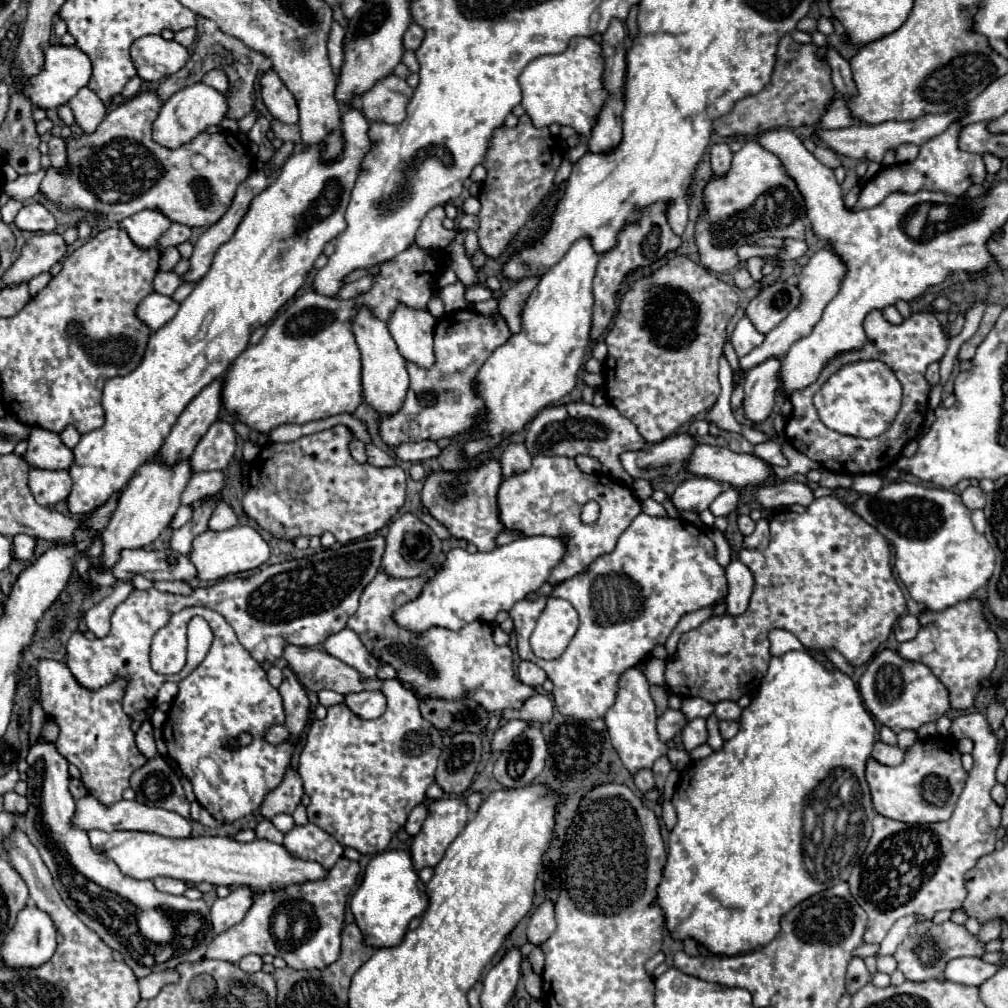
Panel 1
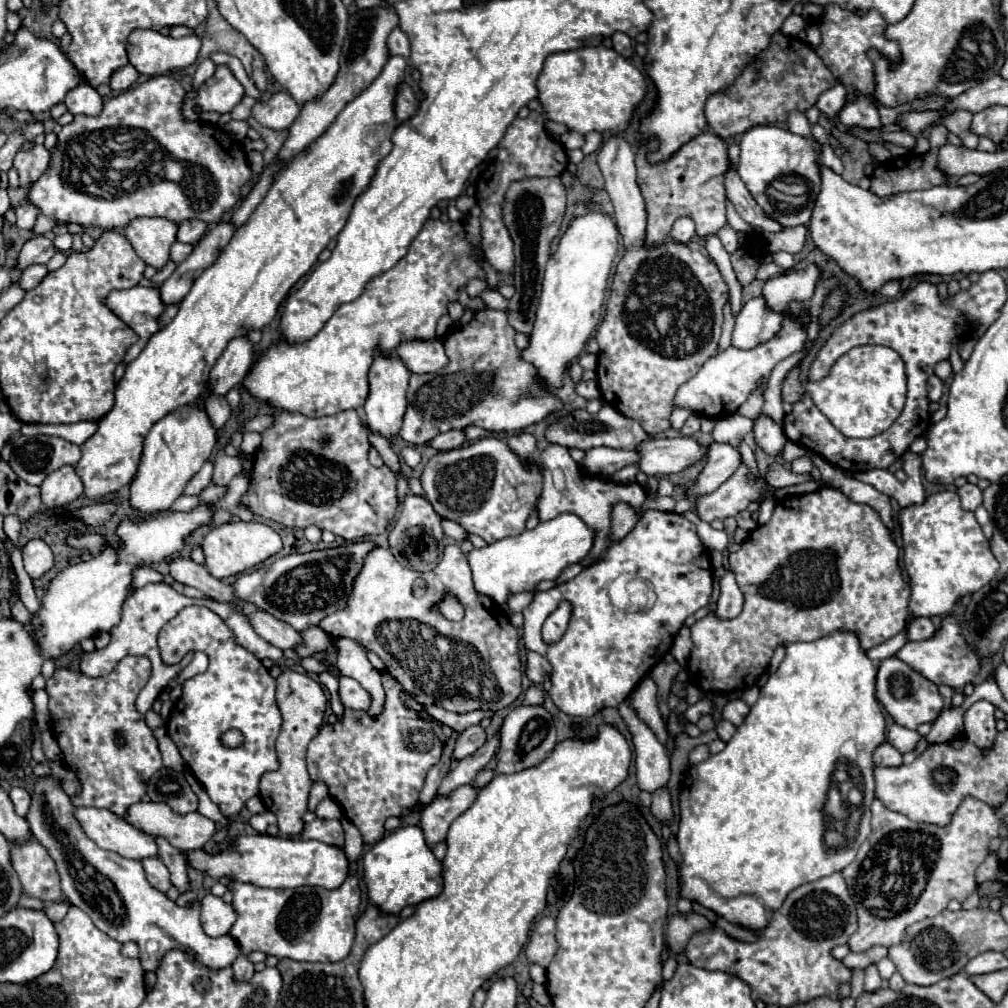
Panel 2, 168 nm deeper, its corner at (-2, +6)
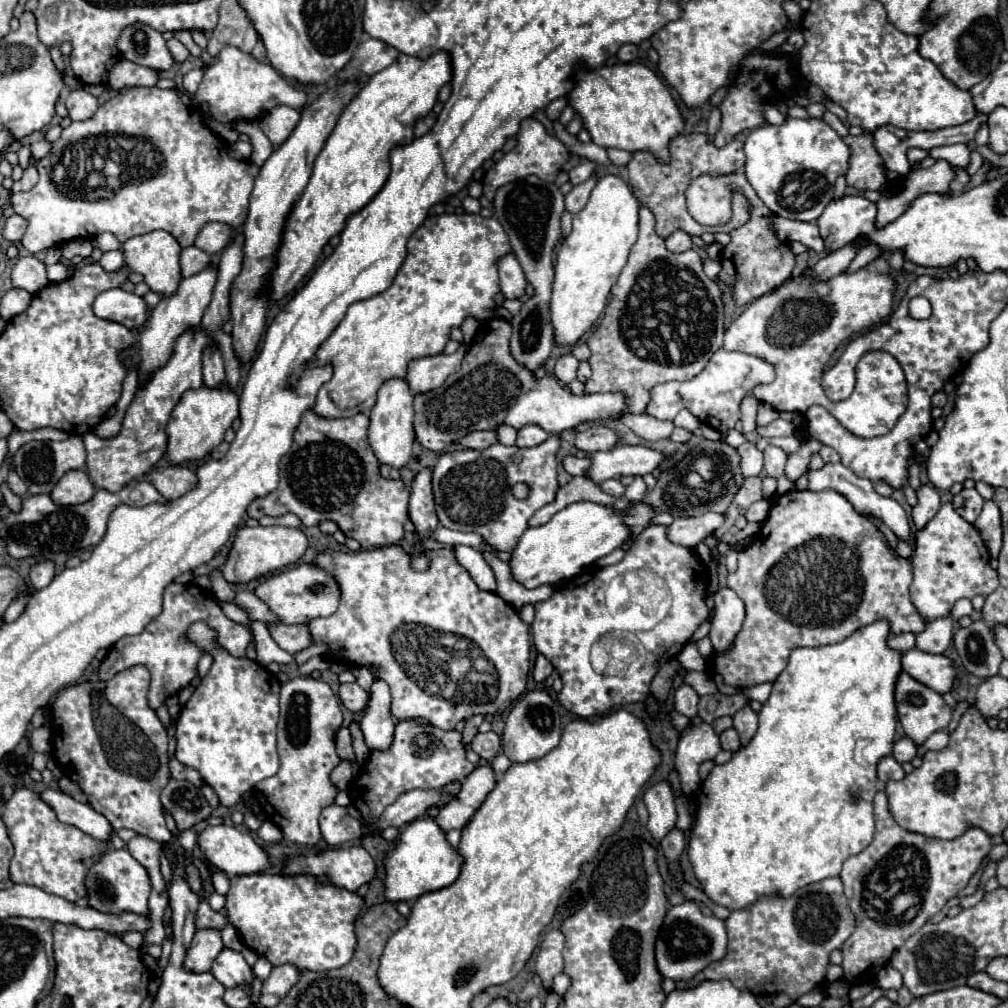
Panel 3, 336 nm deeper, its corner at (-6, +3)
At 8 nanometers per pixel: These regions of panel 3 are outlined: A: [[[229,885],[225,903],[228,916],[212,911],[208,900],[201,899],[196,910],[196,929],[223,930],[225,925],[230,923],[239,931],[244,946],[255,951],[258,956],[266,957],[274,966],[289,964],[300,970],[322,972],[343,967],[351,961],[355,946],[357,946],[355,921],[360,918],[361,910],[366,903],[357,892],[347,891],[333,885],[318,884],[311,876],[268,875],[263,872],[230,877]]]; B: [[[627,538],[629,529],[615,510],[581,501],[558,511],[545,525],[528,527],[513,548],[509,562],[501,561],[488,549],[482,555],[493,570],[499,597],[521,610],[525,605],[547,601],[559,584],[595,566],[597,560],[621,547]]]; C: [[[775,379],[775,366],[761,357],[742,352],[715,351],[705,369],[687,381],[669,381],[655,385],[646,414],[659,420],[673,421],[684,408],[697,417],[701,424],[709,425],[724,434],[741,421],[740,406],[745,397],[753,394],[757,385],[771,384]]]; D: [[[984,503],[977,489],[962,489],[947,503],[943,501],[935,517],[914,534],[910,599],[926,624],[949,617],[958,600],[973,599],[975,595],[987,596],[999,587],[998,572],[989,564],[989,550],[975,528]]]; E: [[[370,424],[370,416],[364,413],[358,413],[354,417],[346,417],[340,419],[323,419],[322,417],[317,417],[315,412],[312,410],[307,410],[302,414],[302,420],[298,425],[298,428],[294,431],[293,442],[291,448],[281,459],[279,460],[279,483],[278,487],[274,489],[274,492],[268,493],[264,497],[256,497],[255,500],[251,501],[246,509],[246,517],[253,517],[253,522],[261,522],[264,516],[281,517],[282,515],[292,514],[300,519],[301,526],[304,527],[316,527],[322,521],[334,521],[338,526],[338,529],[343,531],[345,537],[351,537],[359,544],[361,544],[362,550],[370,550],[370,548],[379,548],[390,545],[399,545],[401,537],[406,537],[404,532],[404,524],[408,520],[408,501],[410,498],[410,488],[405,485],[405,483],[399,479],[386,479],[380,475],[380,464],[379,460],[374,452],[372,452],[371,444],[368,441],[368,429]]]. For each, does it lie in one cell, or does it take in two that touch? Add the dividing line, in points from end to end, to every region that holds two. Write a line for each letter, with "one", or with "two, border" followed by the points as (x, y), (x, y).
A: one
B: two, border (508, 562), (510, 575), (528, 588), (544, 583), (555, 583), (557, 585)
C: one
D: two, border (950, 500), (954, 510), (964, 519), (974, 524)
E: one

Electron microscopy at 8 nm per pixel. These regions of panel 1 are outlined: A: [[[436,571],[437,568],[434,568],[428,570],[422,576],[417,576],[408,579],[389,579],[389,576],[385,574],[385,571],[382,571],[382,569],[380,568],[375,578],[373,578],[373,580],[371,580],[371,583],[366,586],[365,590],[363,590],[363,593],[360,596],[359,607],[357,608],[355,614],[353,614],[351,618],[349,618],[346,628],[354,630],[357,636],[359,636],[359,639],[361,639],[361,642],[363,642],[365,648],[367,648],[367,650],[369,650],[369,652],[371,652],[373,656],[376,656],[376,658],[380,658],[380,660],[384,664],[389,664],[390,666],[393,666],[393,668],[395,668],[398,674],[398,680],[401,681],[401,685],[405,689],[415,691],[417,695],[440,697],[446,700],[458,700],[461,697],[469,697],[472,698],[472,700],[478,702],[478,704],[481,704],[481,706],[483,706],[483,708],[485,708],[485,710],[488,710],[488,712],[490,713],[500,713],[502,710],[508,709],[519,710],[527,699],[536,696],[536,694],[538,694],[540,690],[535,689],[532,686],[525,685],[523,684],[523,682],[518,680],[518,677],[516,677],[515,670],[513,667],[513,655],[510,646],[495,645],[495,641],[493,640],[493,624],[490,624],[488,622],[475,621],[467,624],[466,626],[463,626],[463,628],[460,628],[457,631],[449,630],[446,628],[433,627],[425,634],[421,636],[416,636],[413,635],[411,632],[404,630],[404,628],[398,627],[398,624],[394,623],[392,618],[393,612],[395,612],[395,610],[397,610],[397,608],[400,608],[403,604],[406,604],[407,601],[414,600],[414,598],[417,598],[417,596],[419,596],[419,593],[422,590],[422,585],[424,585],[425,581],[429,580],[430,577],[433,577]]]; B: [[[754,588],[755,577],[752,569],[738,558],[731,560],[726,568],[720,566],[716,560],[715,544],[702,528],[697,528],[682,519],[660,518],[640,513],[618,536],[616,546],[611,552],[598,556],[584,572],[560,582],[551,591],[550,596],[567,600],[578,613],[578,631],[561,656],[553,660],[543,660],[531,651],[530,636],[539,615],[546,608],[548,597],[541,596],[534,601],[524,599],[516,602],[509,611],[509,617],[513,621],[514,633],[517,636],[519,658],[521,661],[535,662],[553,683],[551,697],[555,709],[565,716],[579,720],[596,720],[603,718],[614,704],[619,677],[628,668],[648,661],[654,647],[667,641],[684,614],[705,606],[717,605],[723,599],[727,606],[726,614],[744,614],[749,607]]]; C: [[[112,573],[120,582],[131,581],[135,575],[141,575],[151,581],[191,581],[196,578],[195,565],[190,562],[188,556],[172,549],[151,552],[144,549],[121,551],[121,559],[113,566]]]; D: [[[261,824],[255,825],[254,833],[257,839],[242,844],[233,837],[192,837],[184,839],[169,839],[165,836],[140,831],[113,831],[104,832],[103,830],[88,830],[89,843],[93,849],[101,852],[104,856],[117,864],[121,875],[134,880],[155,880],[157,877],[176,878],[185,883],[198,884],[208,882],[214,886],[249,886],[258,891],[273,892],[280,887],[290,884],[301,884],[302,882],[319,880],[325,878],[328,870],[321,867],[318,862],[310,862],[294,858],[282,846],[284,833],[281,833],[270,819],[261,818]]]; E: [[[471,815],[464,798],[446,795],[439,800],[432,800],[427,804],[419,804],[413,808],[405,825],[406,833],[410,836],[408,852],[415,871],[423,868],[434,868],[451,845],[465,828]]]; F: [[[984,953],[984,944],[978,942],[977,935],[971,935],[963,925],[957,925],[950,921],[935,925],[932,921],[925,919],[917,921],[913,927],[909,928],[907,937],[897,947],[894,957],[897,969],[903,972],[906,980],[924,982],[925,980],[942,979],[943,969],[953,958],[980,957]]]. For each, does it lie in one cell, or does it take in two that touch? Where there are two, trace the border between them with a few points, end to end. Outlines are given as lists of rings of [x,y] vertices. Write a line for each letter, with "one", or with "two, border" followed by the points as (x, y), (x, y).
A: one
B: two, border (726, 568), (727, 584), (726, 599)
C: one
D: two, border (257, 839), (267, 839), (281, 844)
E: two, border (427, 804), (427, 813), (420, 829), (411, 838)
F: one

